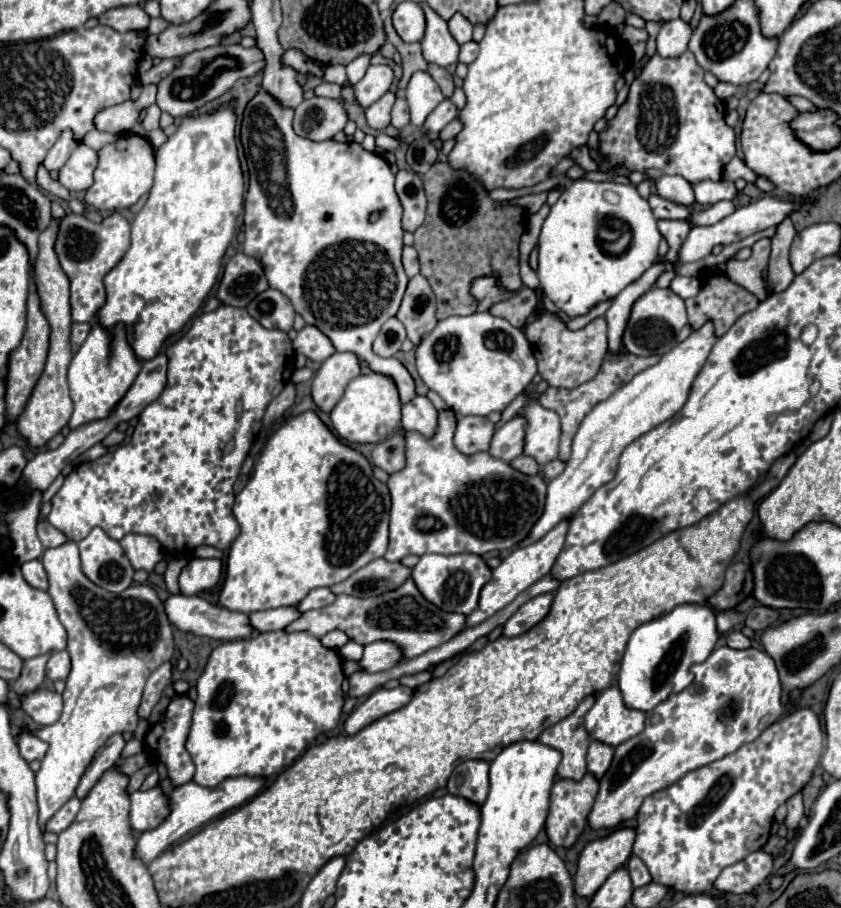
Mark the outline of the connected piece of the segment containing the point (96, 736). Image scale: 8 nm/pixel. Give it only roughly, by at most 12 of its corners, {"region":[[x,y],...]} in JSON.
{"region":[[77,543],[43,553],[71,673],[35,775],[39,825],[173,659],[153,587],[91,583]]}

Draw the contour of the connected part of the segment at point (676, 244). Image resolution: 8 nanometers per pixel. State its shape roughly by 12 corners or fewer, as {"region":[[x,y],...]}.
{"region":[[659,221],[669,251],[659,263],[679,269],[679,247],[691,225],[687,221]]}

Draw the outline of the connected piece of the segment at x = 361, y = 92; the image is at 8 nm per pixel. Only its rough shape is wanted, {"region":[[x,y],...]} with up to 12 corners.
{"region":[[371,65],[353,85],[357,103],[367,109],[391,89],[393,69]]}

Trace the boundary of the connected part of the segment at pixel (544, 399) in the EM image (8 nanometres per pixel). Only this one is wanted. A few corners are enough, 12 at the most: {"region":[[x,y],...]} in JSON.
{"region":[[609,351],[599,373],[573,389],[547,387],[543,407],[563,423],[559,459],[571,455],[579,423],[657,355]]}

